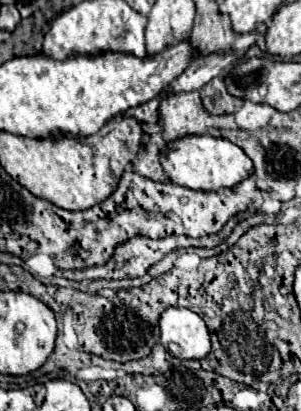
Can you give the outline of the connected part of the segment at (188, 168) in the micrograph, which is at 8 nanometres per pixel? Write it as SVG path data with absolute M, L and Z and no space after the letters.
M185 136L183 140L167 144L161 154L161 164L171 182L199 192L233 188L253 174L253 162L237 144L213 136Z

